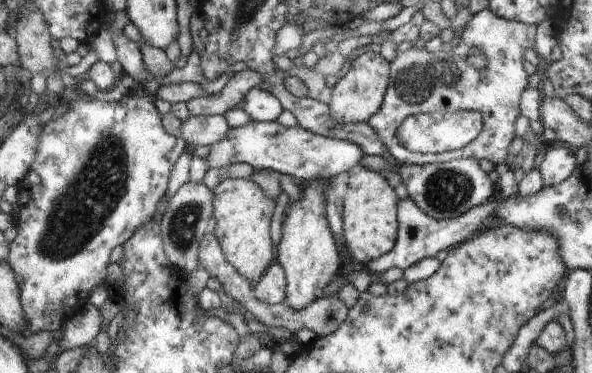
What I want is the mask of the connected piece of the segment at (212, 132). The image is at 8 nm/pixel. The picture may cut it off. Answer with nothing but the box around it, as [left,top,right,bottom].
[181,115,230,146]

